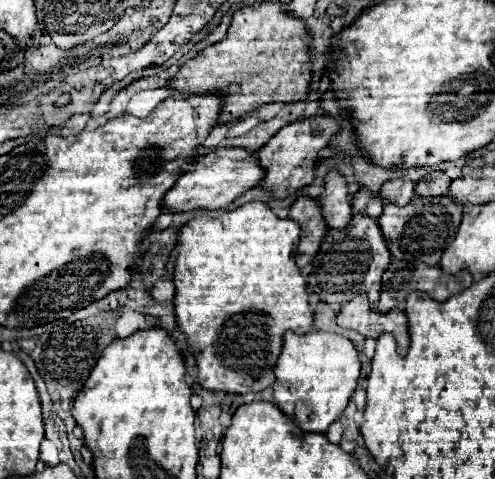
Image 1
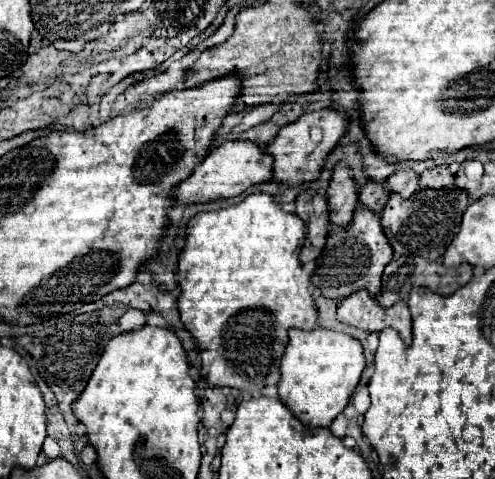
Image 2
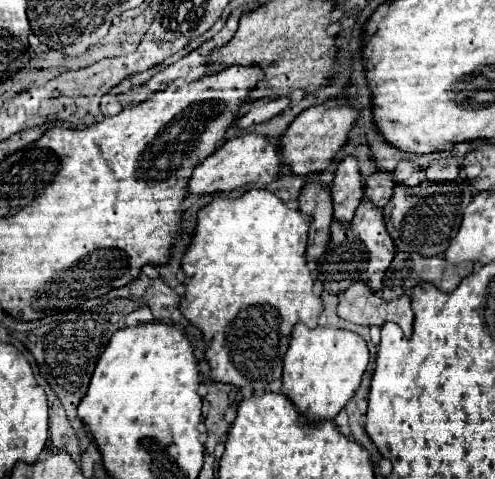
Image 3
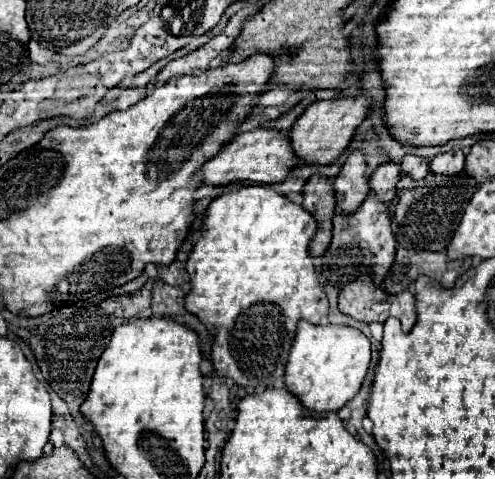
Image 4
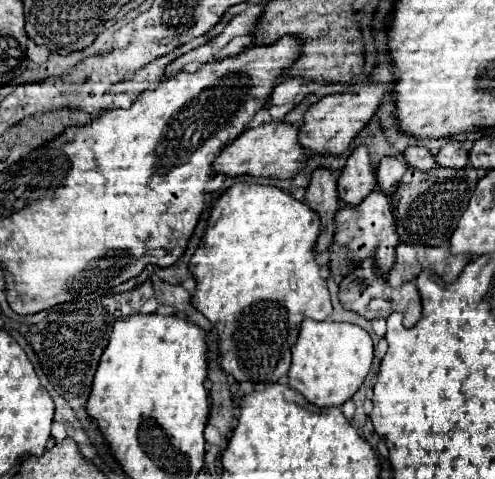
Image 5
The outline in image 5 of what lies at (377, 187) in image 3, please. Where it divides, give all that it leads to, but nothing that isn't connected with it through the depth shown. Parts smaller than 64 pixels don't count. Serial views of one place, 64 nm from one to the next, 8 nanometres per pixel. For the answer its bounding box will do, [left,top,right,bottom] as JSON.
[376,156,408,196]

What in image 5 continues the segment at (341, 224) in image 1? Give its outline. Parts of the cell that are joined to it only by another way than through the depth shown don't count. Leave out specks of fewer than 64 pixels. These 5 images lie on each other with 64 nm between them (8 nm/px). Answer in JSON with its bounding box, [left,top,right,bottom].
[338,146,376,204]

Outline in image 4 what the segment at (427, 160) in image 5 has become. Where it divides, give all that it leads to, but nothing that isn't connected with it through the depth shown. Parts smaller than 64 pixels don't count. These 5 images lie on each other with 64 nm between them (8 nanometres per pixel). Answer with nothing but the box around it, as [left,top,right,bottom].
[400,154,428,180]

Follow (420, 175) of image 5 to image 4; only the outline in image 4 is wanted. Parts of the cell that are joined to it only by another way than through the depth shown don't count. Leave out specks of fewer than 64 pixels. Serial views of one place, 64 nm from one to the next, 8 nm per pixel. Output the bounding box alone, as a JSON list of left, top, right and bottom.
[394,174,478,252]

